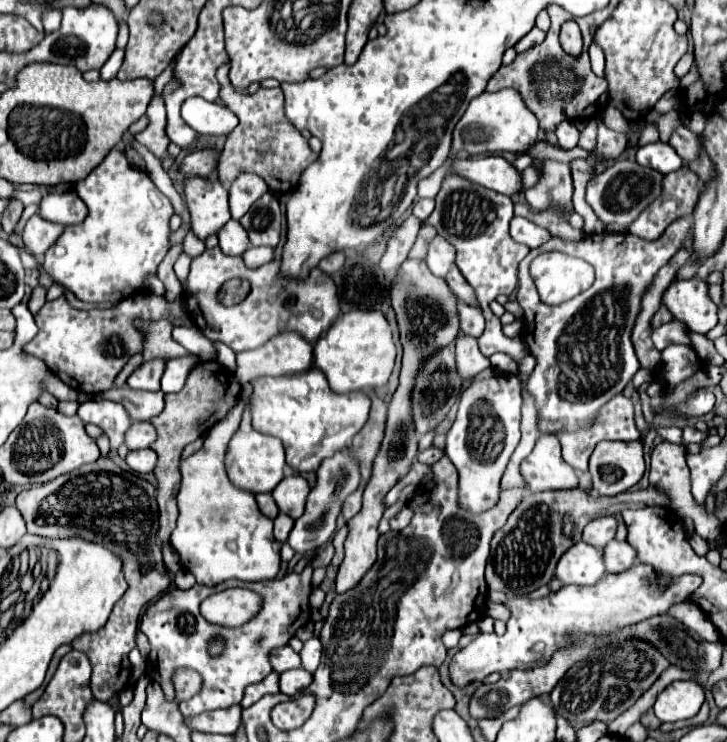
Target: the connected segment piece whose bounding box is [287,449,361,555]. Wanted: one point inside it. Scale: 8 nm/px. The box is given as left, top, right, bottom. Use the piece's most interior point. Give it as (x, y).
(338, 477)

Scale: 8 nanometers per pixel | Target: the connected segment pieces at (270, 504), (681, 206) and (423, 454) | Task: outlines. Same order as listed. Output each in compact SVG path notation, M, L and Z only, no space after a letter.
M259 493L259 495L257 495L257 505L259 505L261 513L267 515L269 519L275 519L277 513L279 513L277 503L275 503L275 499L271 497L271 493Z
M683 165L679 171L673 171L673 173L667 173L665 179L663 179L663 193L659 199L655 199L631 225L629 225L629 233L641 237L641 239L647 239L647 241L655 241L663 235L663 231L675 221L675 219L681 219L681 217L687 217L693 213L695 205L697 205L697 199L699 199L699 193L701 193L701 181L699 177L687 167Z
M431 445L431 447L427 447L425 451L419 451L417 461L419 461L419 463L423 463L423 465L433 465L433 463L437 463L443 455L445 455L445 451L443 451L443 449L437 449L435 445Z

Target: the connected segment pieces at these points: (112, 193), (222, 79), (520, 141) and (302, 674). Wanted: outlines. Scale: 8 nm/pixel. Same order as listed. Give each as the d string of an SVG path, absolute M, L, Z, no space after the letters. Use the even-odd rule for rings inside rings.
M113 147L83 181L77 181L75 191L89 207L89 215L81 225L65 227L61 237L47 249L43 269L77 299L87 303L119 301L121 293L131 295L133 291L141 291L145 275L157 273L157 265L169 251L169 219L173 215L171 201L155 187L145 171L127 163L127 157L119 147Z
M229 63L217 69L217 79L221 83L221 99L223 103L239 117L239 125L227 135L225 149L219 159L219 181L229 185L241 173L255 173L263 177L269 191L273 194L289 193L297 181L301 171L305 171L317 155L309 149L307 139L287 121L283 111L283 91L281 89L259 89L257 95L243 95L229 81ZM273 145L273 161L266 156L265 147ZM273 166L275 171L266 171Z
M503 89L495 93L485 91L469 103L465 115L455 125L453 151L465 149L471 155L501 153L501 151L525 153L537 141L537 135L539 135L539 121L527 109L523 97L515 89Z
M291 669L291 671L285 671L285 673L281 673L279 675L281 679L279 679L279 687L281 687L281 691L283 693L287 693L287 695L295 695L295 693L299 693L299 691L303 691L303 689L307 689L309 687L309 683L311 683L311 673L307 673L305 669Z

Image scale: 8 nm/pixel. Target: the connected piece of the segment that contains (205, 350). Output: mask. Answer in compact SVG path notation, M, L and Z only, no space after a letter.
M175 327L171 331L171 337L183 345L189 353L197 355L199 359L203 361L215 361L217 359L217 351L215 351L215 345L203 337L195 327L193 329L183 329L183 327Z

